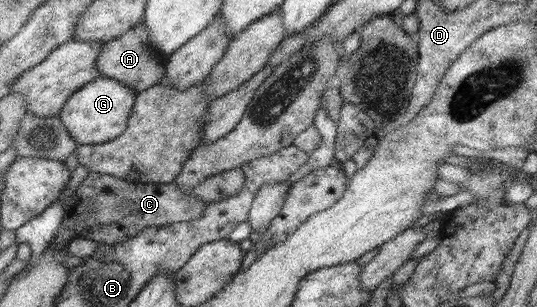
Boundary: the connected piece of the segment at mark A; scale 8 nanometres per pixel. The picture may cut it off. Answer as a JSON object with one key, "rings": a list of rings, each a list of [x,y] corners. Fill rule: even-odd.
{"rings":[[[139,22],[129,31],[121,33],[121,36],[106,40],[95,57],[97,72],[105,78],[125,84],[129,90],[133,90],[135,93],[157,84],[161,80],[161,68],[165,65],[166,59],[159,58],[159,54],[153,48],[149,48],[147,37],[149,36],[147,36],[145,24]]]}

